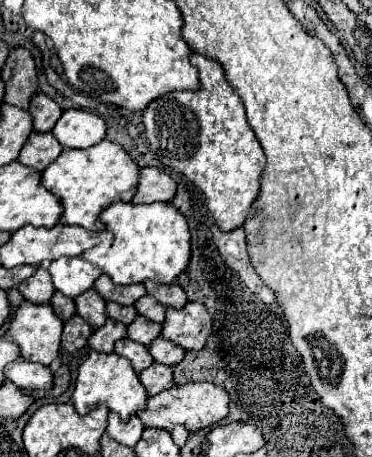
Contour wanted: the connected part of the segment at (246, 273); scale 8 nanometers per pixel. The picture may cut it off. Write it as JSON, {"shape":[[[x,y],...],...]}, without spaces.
{"shape":[[[213,225],[213,239],[217,243],[217,249],[219,249],[223,261],[233,271],[239,273],[239,277],[249,287],[249,291],[253,291],[263,303],[273,303],[275,295],[271,293],[271,289],[267,289],[263,285],[263,281],[259,279],[259,275],[255,273],[255,269],[253,269],[253,265],[249,261],[245,231],[243,229],[235,229],[235,231],[223,233],[217,225]]]}

